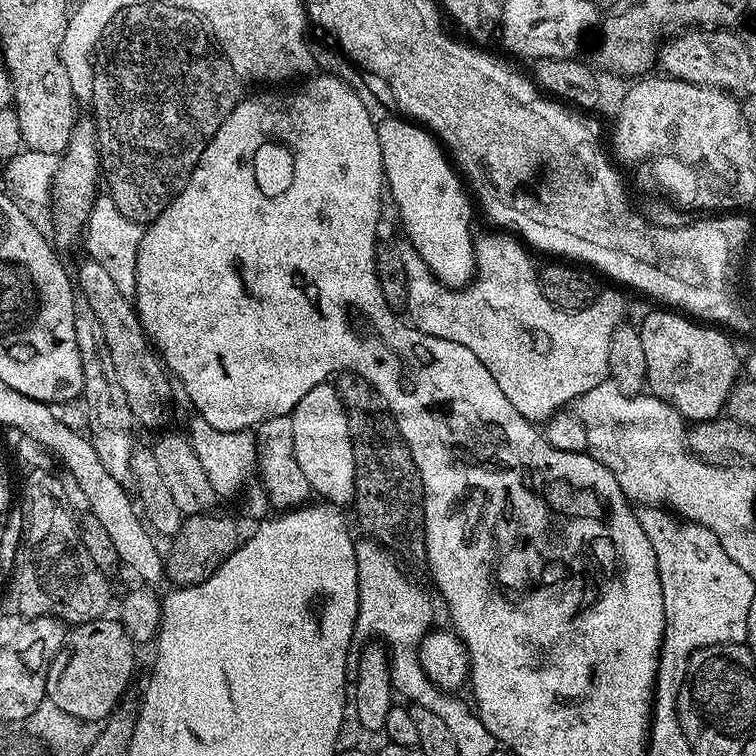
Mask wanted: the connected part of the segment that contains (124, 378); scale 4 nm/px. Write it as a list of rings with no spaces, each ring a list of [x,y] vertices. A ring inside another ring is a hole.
[[[84,258],[81,262],[80,276],[84,279],[83,299],[90,306],[90,310],[94,310],[98,326],[102,326],[102,335],[106,338],[110,358],[114,361],[118,383],[126,394],[126,402],[130,402],[133,421],[137,425],[145,424],[148,428],[158,427],[164,420],[168,403],[172,400],[174,384],[156,349],[152,347],[152,341],[144,332],[144,327],[140,325],[133,301],[118,291],[108,271],[91,258]]]

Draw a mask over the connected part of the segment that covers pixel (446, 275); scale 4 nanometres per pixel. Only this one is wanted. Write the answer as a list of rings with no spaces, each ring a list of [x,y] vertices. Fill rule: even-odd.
[[[381,119],[376,125],[390,200],[396,203],[400,211],[404,232],[412,239],[409,240],[411,247],[428,263],[436,279],[449,288],[465,287],[472,283],[476,274],[476,242],[472,232],[473,201],[466,188],[464,193],[460,185],[461,177],[446,159],[445,149],[438,143],[437,137],[427,127],[411,119],[403,119]]]

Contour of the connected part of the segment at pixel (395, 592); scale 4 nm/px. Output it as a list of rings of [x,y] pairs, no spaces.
[[[371,539],[356,540],[356,561],[358,562],[358,618],[356,631],[362,637],[381,636],[385,640],[390,657],[392,687],[412,704],[426,706],[434,714],[447,717],[448,700],[437,688],[420,665],[420,644],[428,635],[432,624],[432,600],[400,569],[395,555],[383,544]]]

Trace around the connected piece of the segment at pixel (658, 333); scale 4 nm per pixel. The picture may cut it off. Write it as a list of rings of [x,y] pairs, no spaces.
[[[664,311],[666,312],[646,313],[644,321],[639,321],[638,324],[642,347],[646,349],[647,387],[654,390],[655,395],[665,400],[679,416],[684,417],[685,421],[717,419],[727,409],[728,396],[742,376],[742,360],[741,357],[736,357],[736,348],[730,338],[732,336],[719,327],[697,322],[679,311]]]

